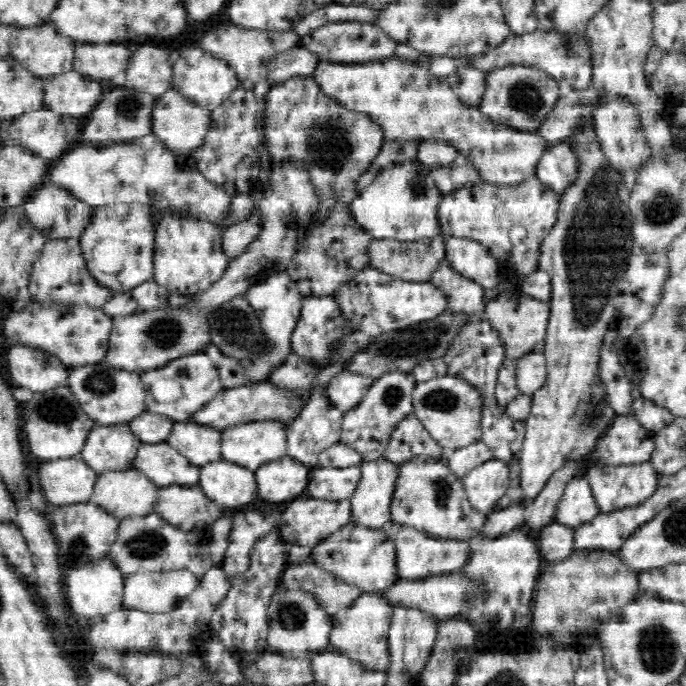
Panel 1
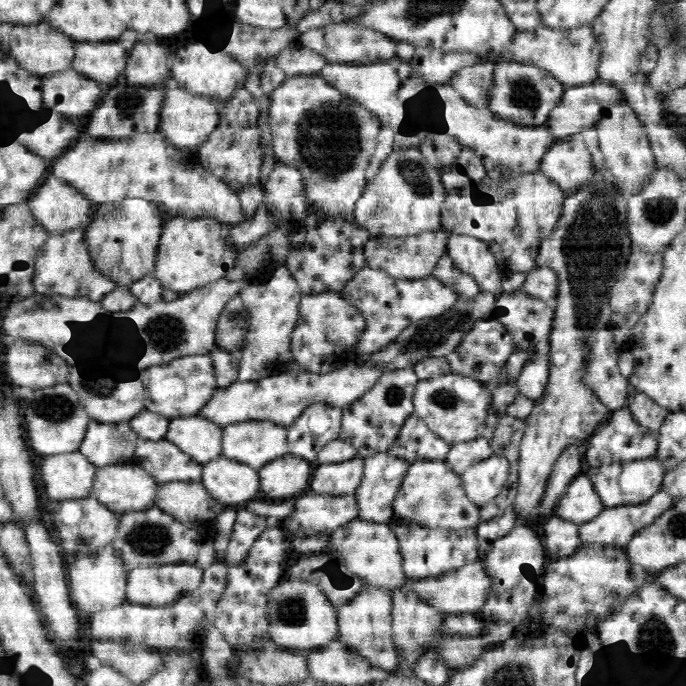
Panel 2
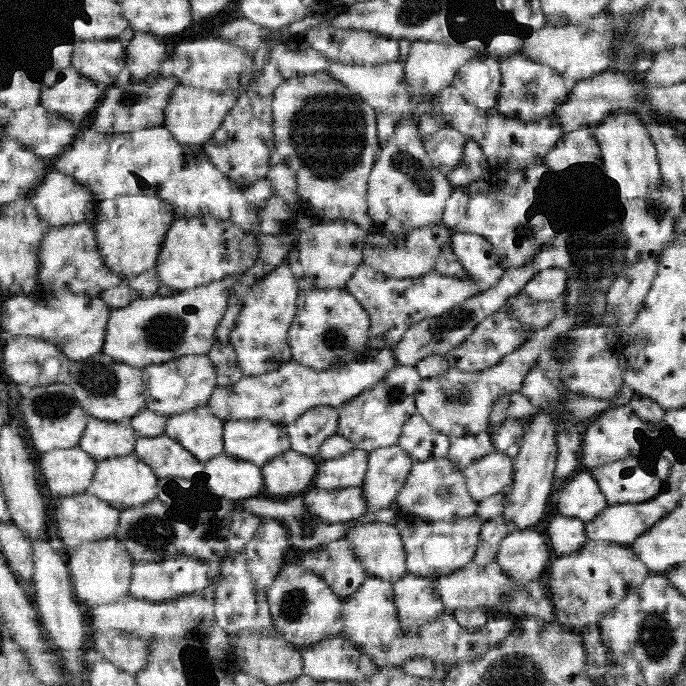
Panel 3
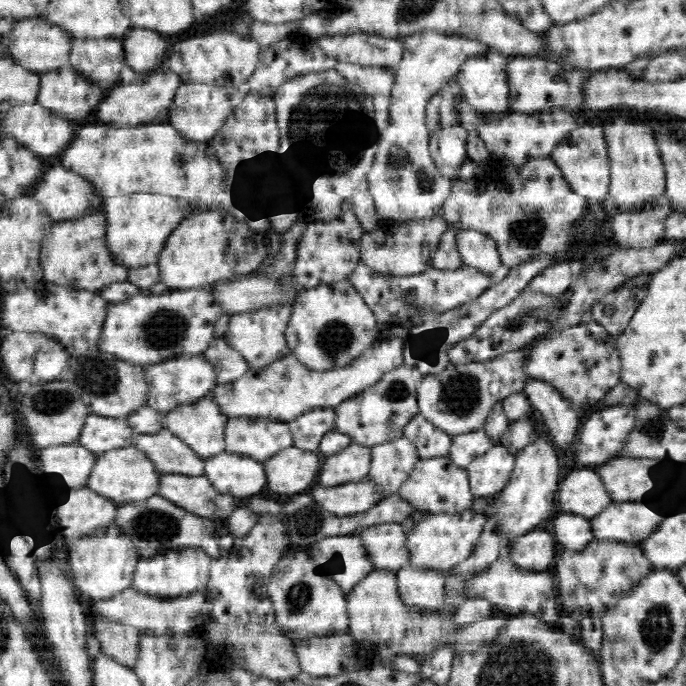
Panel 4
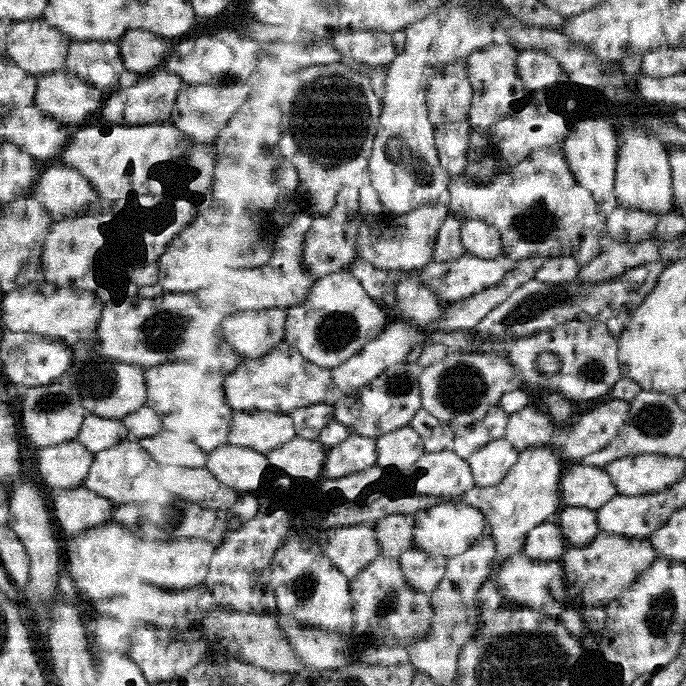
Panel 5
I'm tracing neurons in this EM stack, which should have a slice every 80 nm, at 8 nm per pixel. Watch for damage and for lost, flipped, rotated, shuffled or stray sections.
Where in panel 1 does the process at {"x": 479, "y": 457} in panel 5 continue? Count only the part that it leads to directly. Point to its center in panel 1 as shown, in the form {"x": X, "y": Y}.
{"x": 485, "y": 484}

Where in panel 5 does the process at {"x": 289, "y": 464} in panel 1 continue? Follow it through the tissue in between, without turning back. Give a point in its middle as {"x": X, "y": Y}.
{"x": 298, "y": 462}

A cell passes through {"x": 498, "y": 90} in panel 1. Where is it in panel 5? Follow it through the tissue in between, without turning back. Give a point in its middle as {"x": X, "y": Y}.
{"x": 545, "y": 77}

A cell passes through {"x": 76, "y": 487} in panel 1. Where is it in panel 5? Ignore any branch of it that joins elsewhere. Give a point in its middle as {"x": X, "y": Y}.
{"x": 64, "y": 465}

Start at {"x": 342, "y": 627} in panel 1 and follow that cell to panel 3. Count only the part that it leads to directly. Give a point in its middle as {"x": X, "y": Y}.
{"x": 372, "y": 620}

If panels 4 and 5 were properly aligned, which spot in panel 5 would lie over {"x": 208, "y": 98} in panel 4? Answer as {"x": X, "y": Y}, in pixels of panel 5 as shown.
{"x": 207, "y": 103}

